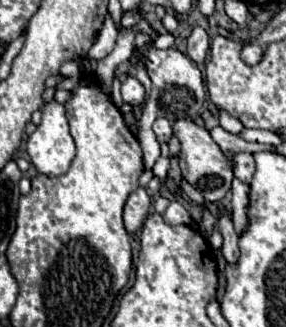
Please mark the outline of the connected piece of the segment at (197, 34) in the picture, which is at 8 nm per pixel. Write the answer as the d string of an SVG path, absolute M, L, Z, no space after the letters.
M195 27L187 39L187 55L193 61L205 61L209 51L209 37L203 27Z

